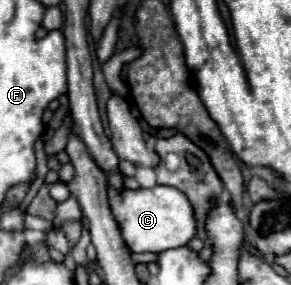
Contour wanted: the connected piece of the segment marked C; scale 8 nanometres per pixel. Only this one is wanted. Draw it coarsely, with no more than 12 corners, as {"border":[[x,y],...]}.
{"border":[[172,186],[110,190],[132,252],[196,236],[194,208]]}

